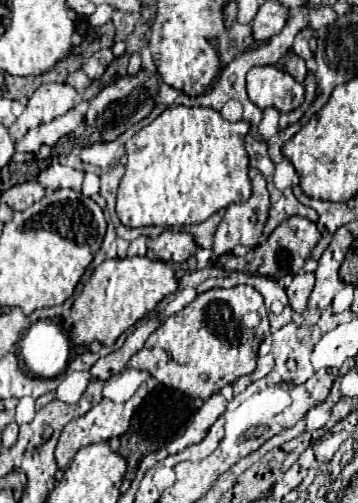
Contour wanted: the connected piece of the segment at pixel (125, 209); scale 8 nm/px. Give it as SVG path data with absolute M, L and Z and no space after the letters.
M169 107L153 123L137 131L127 143L125 175L117 191L117 215L125 227L183 227L203 223L207 217L225 209L231 203L243 203L251 195L251 181L247 177L249 159L245 151L245 135L249 123L225 121L209 107Z

